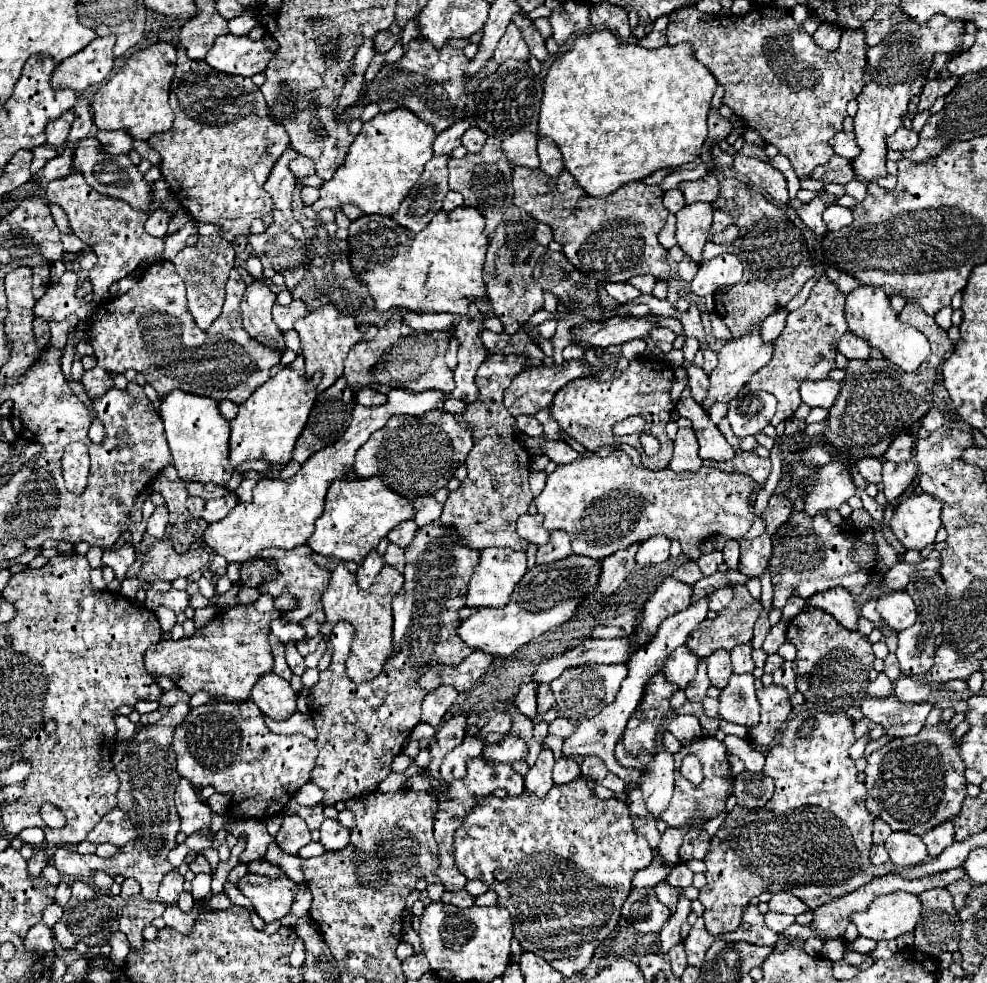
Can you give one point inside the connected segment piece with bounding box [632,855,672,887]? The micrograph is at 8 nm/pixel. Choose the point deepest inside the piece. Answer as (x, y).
(655, 872)

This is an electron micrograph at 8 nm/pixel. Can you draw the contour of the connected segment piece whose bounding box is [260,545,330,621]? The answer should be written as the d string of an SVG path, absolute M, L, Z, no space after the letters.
M308 545L296 547L296 549L292 549L292 551L264 549L264 551L262 551L262 557L268 559L270 567L274 567L280 575L278 575L274 581L264 581L264 583L260 585L260 593L268 593L268 595L272 595L272 597L278 597L278 595L282 595L282 593L290 593L290 595L298 601L298 609L294 609L292 613L286 613L286 619L290 619L290 621L302 621L302 619L308 617L310 613L322 609L320 595L322 595L322 589L326 587L326 581L330 579L330 571L318 567L318 565L312 561L312 557L310 557L310 547L308 547Z

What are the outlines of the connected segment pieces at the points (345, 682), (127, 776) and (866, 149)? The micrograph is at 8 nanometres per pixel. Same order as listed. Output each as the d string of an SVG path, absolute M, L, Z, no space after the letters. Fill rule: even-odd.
M442 521L420 527L404 551L406 583L392 601L394 653L382 673L370 683L354 683L348 677L344 661L355 631L348 622L339 622L330 637L334 649L332 663L312 687L314 705L310 717L318 733L316 745L320 751L312 781L324 791L324 805L336 805L338 801L378 789L392 771L392 759L402 753L404 741L420 723L420 705L426 693L418 687L418 679L434 665L458 667L472 653L458 637L458 625L462 623L458 611L466 607L466 585L474 565L478 565L480 551L466 549L462 535L442 525Z
M176 703L168 709L166 715L154 725L146 725L138 731L134 739L128 741L128 751L124 759L116 765L116 773L120 777L118 789L118 809L122 809L130 821L134 821L134 829L138 829L138 839L126 843L118 849L118 853L110 859L102 859L98 855L80 855L72 849L58 847L52 855L54 867L62 875L72 877L88 877L94 869L100 869L115 877L132 877L142 887L142 897L155 901L158 897L158 887L162 877L174 867L168 861L168 853L176 843L176 835L180 831L180 817L174 805L174 789L178 787L180 775L176 773L176 757L172 751L172 733L182 717L190 711L188 703Z
M936 13L930 21L918 25L912 19L894 25L894 33L876 47L868 47L866 73L862 93L856 97L858 115L854 117L854 133L862 155L852 161L854 173L874 181L876 177L886 177L886 143L884 139L902 127L904 115L908 113L908 103L914 95L922 93L928 81L928 71L932 67L936 53L954 53L962 45L962 35L966 33L964 21L954 21L946 15Z

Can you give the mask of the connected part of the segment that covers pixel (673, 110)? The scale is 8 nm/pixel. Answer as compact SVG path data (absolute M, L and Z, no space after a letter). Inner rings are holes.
M608 29L584 33L548 71L538 135L552 139L562 149L564 167L588 195L606 197L618 187L644 179L658 169L674 169L698 159L708 135L706 119L712 109L710 101L716 87L718 81L694 57L692 45L664 45L648 51L640 45L622 41Z

